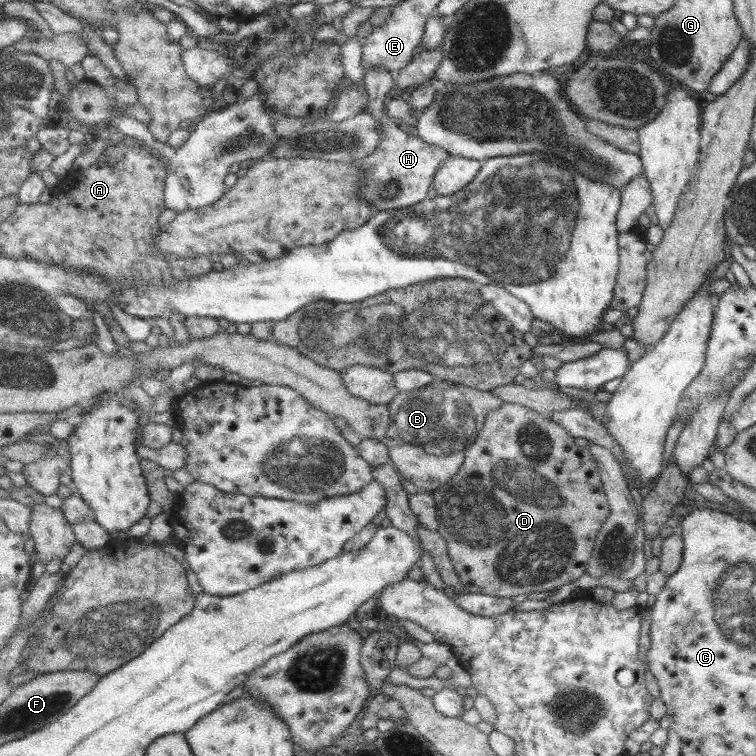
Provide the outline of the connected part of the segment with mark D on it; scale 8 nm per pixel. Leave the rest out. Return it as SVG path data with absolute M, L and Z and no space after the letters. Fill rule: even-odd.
M504 402L503 407L487 416L482 431L476 438L476 442L468 447L465 453L466 459L461 470L452 478L451 482L433 491L432 495L436 500L438 518L441 522L439 531L447 541L455 572L457 572L461 582L466 586L467 592L490 594L498 597L512 597L531 592L551 591L551 588L558 588L563 586L563 584L571 582L571 578L576 579L577 576L581 576L585 572L586 562L591 556L596 534L608 515L608 504L598 477L598 466L587 448L577 448L573 444L573 438L571 438L568 431L557 422L549 420L544 414L522 406L519 403ZM511 488L521 492L521 494L513 496Z

